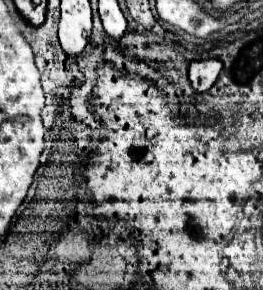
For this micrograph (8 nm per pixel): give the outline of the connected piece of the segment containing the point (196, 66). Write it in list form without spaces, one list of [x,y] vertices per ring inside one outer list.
[[[205,59],[205,61],[191,61],[189,65],[189,79],[195,91],[207,91],[219,77],[223,63],[219,59]]]

